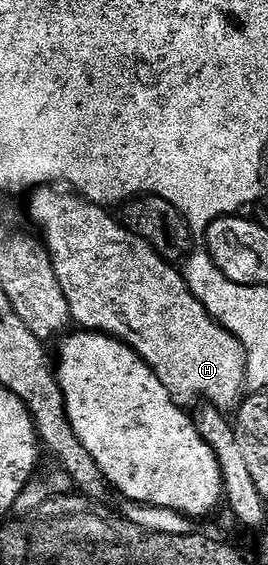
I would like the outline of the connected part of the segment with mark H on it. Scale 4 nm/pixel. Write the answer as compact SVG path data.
M58 185L36 186L30 191L31 210L29 206L30 221L40 230L41 241L46 246L53 268L59 277L61 288L65 292L65 300L69 300L69 308L71 309L71 317L76 323L80 322L83 330L93 330L100 334L110 334L113 338L120 338L129 348L137 351L140 358L145 360L145 364L149 364L149 368L161 380L161 384L165 384L165 388L169 392L171 399L184 408L191 408L194 402L199 402L202 398L208 398L213 405L219 410L234 411L240 405L241 399L245 394L247 385L247 353L245 348L237 341L229 331L224 330L220 326L219 321L209 316L209 312L201 304L201 300L197 298L189 288L187 281L183 279L182 273L172 263L162 258L146 240L141 239L135 234L134 230L129 230L124 223L114 218L111 214L106 214L102 210L99 202L90 202L78 192L72 192L67 188L60 188Z

